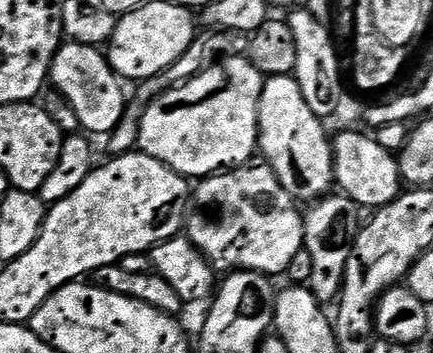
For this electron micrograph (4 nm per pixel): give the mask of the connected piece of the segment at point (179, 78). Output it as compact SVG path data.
M212 30L200 33L193 40L193 44L189 44L189 48L185 48L184 54L177 60L173 60L173 64L169 68L165 68L165 72L161 72L152 78L142 79L138 83L139 91L135 94L135 99L126 103L123 119L117 124L117 128L111 131L106 139L108 155L118 156L121 154L130 154L139 145L139 121L143 119L143 109L146 103L151 102L159 94L172 90L174 86L181 86L190 78L196 78L201 72L205 72L209 67L215 65L216 62L225 58L241 58L250 55L251 52L251 35L242 34L241 32L229 32L228 30Z

